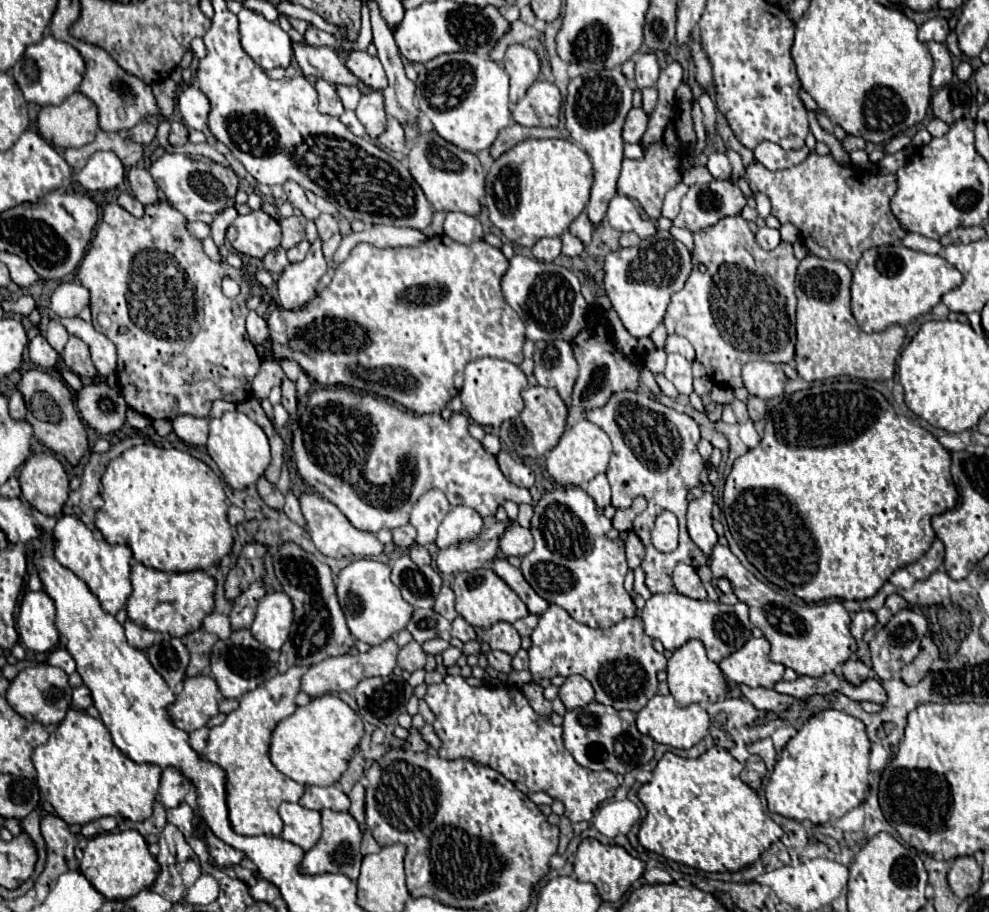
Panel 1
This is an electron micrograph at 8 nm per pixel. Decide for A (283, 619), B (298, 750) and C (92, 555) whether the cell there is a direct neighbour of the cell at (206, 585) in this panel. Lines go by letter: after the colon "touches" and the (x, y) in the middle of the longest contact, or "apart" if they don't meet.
A: apart
B: apart
C: touches (131, 585)

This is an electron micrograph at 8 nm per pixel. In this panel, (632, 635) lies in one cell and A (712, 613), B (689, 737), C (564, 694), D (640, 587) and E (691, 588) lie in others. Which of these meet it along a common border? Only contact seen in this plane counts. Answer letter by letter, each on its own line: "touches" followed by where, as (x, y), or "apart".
A: touches (643, 629)
B: touches (646, 703)
C: touches (587, 681)
D: apart
E: apart

